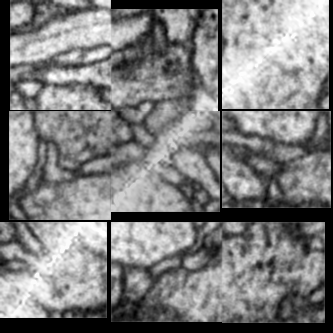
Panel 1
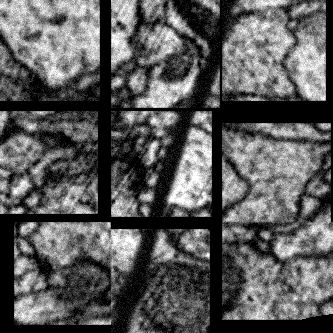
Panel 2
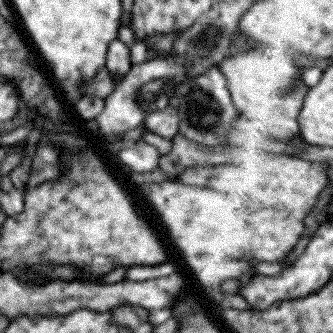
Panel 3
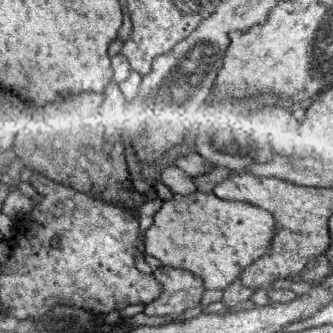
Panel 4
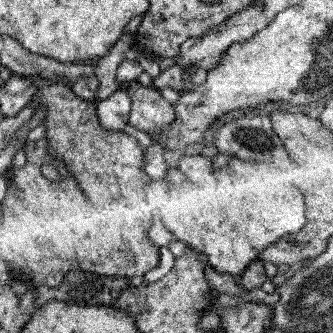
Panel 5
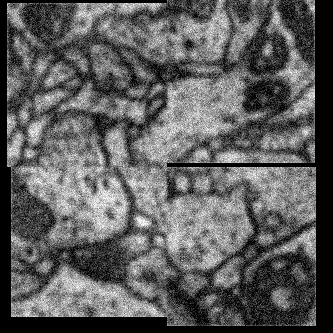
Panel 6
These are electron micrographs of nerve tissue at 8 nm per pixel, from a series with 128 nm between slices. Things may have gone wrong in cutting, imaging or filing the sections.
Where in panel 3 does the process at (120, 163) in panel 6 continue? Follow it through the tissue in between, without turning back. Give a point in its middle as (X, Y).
(118, 61)

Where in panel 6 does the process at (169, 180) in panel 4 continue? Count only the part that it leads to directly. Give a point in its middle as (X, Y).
(201, 183)

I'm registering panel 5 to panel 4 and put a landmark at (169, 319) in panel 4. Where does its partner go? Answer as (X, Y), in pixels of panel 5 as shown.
(181, 295)

